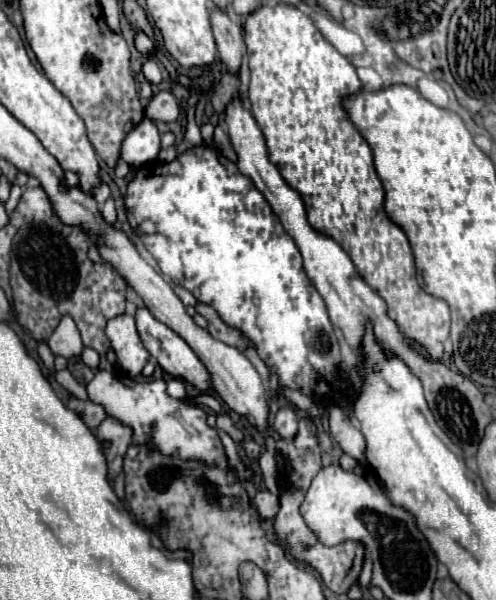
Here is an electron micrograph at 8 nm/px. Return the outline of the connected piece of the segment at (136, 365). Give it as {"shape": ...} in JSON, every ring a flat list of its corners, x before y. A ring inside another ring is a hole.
{"shape":[[122,313,114,319,108,321,106,325,106,335,110,339,110,345,118,357,120,367,124,373,134,379,140,375,144,365,150,359,148,349,144,347,138,331,136,331,136,319,134,315]]}

